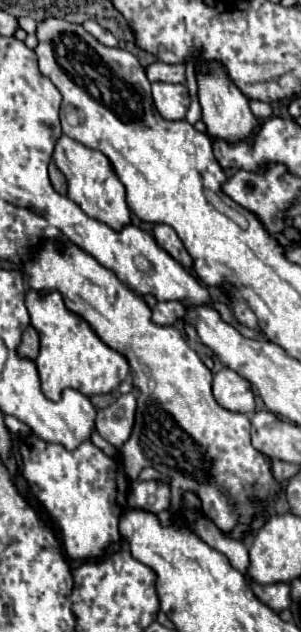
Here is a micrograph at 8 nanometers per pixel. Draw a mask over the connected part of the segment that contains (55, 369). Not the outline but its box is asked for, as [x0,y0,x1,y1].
[25,291,131,401]

